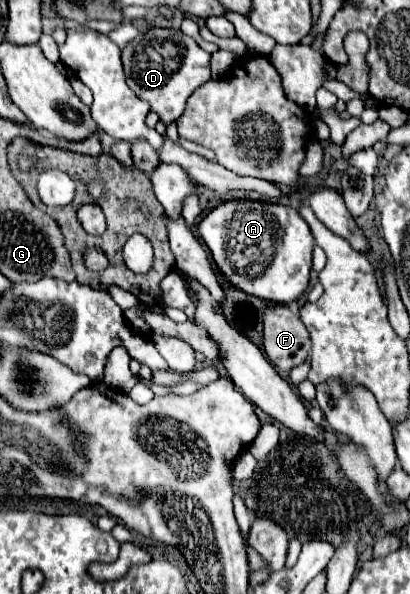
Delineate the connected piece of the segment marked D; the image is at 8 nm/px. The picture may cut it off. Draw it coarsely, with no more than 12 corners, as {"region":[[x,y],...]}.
{"region":[[172,25],[122,49],[130,89],[166,127],[212,79],[210,53]]}

